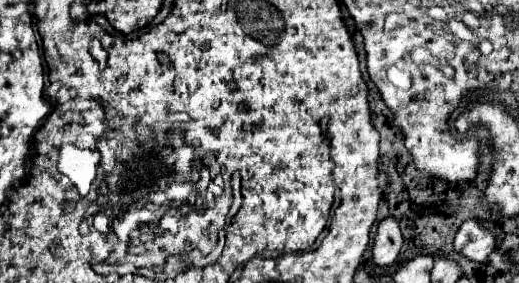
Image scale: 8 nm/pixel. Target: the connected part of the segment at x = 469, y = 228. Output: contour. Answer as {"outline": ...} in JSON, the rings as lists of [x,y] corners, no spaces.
{"outline":[[[469,219],[455,235],[455,251],[471,261],[485,261],[497,245],[497,235],[483,227],[479,219]]]}

